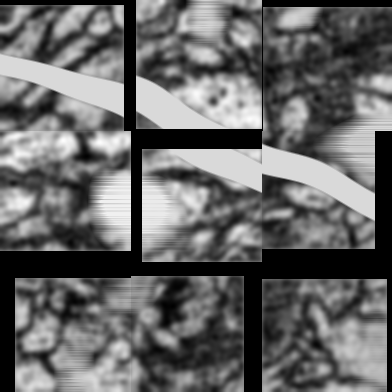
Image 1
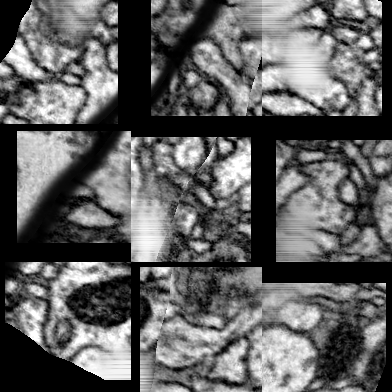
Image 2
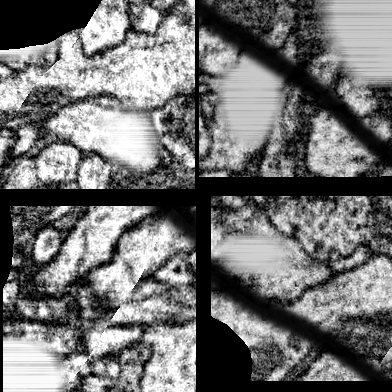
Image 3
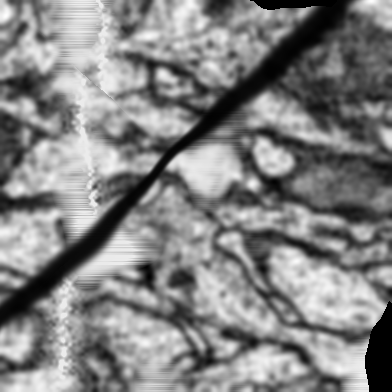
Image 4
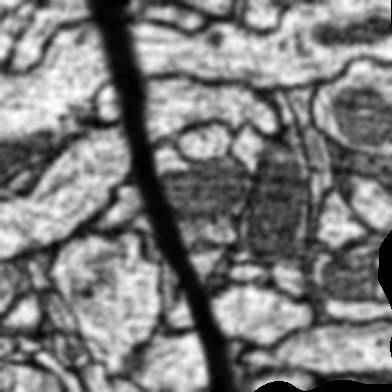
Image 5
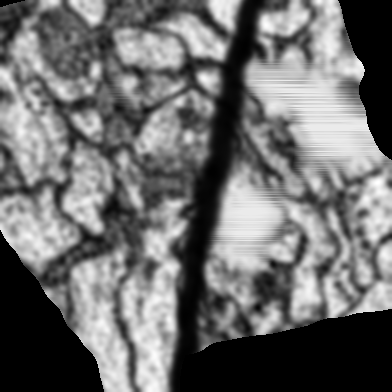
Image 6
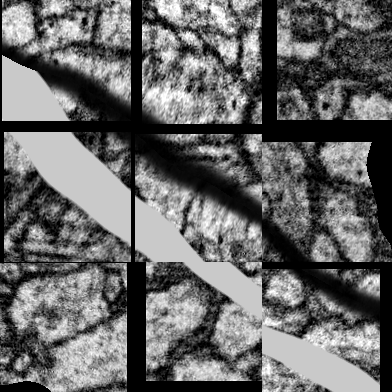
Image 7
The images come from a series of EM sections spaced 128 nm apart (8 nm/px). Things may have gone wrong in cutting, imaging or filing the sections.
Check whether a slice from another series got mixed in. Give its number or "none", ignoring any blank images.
2

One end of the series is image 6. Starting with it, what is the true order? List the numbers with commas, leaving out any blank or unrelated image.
6, 7, 5, 3, 4, 1

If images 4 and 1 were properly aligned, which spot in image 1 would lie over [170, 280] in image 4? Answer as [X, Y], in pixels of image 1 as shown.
[172, 332]

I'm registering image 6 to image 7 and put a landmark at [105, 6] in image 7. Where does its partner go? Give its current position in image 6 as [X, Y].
[380, 174]

